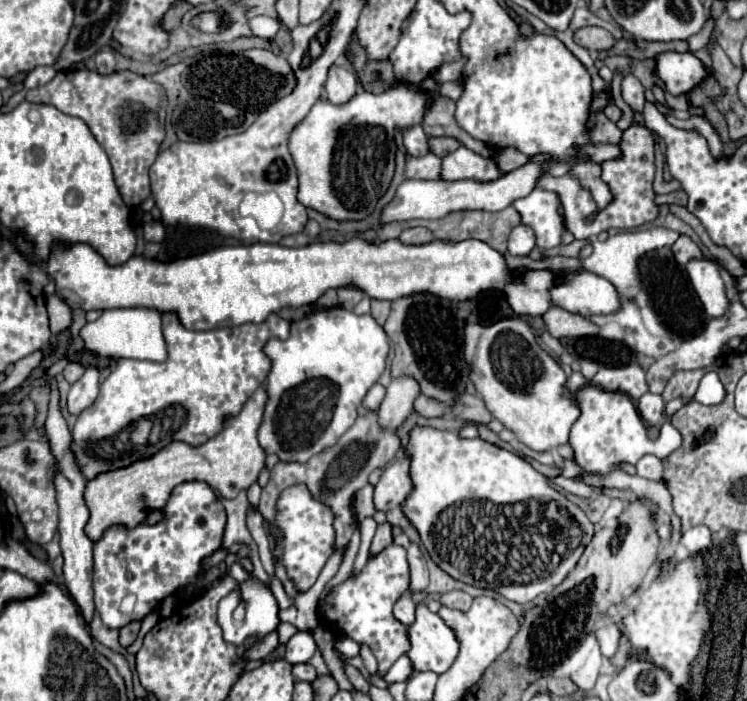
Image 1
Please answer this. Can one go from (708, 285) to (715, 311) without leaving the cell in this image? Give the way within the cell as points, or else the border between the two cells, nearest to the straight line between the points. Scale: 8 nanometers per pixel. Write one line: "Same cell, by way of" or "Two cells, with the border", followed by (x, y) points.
Same cell, by way of (715, 297)

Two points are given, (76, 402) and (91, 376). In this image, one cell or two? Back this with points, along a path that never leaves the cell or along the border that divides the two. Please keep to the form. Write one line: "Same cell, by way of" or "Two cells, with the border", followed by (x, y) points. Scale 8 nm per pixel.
Same cell, by way of (81, 399)

